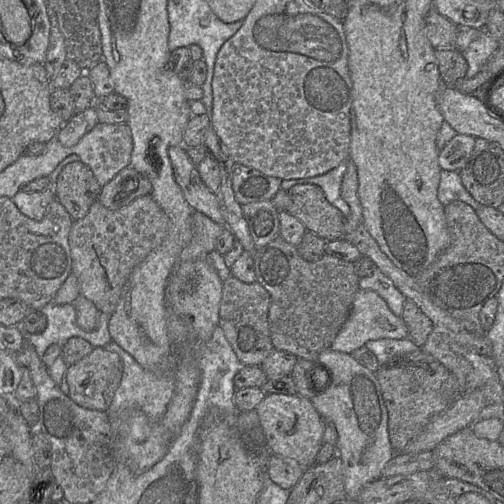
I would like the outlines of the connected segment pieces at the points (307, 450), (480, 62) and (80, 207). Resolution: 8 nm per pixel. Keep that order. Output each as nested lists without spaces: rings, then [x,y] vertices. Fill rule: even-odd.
[[[266,394],[256,407],[268,449],[273,455],[297,463],[303,468],[315,464],[316,456],[323,444],[324,420],[310,399],[287,394]]]
[[[460,27],[456,48],[460,50],[468,63],[466,78],[474,77],[498,50],[501,41],[492,37],[485,28]]]
[[[81,161],[66,165],[54,184],[56,199],[74,221],[87,215],[100,192],[101,186],[94,173]]]

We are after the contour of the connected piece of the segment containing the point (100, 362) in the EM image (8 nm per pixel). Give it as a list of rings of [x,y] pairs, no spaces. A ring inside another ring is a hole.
[[[104,347],[94,348],[89,355],[68,366],[66,379],[70,398],[83,408],[107,412],[122,381],[123,372],[122,358],[116,352]]]

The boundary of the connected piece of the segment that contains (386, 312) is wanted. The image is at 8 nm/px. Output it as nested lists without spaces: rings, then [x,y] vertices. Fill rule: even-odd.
[[[359,289],[355,295],[350,315],[335,337],[330,349],[351,354],[368,341],[382,338],[408,338],[408,328],[403,319],[394,315],[387,303],[375,291]]]

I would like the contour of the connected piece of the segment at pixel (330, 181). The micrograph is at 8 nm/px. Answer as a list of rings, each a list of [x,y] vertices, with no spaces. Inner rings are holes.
[[[347,160],[340,163],[331,171],[310,178],[282,180],[281,188],[288,192],[288,190],[297,184],[315,184],[318,185],[325,193],[327,200],[342,214],[347,217],[350,214],[350,208],[347,202],[342,198],[341,186],[344,174],[347,170]]]

